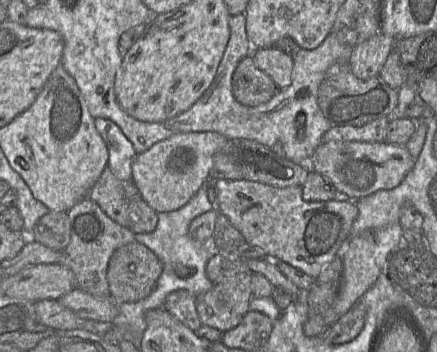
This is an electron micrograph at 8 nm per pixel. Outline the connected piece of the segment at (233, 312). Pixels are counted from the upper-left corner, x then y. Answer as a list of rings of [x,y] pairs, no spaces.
[[[231,258],[231,267],[225,272],[220,282],[207,292],[196,297],[196,310],[203,325],[226,332],[235,328],[249,311],[253,297],[251,278],[253,272],[247,267],[244,259]]]

